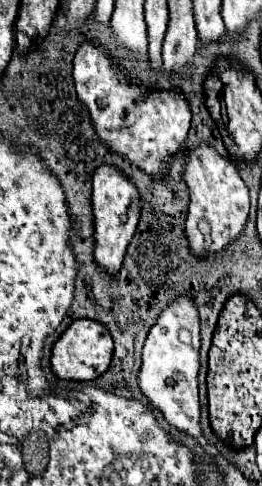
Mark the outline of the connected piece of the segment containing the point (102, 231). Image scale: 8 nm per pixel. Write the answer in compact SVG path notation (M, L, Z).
M101 165L93 175L93 257L99 267L111 277L115 277L123 265L127 245L139 223L139 193L131 181L125 179L115 167Z

